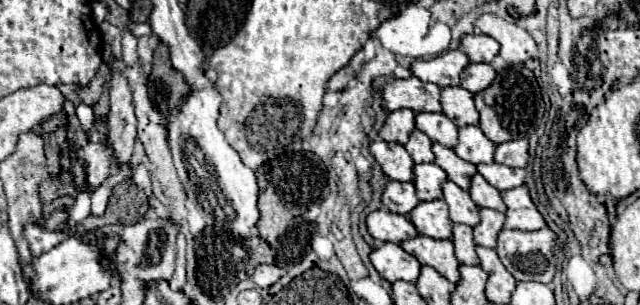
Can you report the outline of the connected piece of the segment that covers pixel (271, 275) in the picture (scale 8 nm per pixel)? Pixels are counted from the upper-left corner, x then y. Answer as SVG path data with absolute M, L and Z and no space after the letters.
M258 265L254 269L254 275L252 275L252 281L258 285L258 287L270 287L274 285L280 277L284 275L284 271L276 265Z

